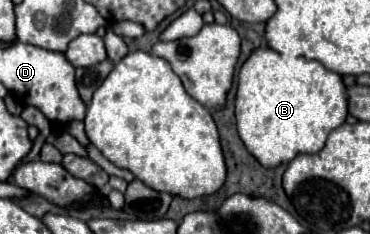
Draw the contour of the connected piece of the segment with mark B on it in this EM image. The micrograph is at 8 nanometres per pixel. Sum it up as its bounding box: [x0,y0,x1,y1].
[236,47,348,167]

